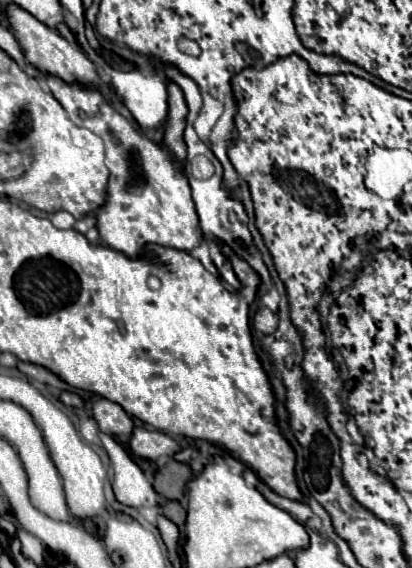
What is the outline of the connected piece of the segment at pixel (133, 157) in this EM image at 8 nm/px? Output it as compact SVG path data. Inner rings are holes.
M45 75L47 85L53 93L53 97L65 107L65 111L69 113L69 117L79 125L85 127L89 131L93 131L95 135L99 135L105 141L105 165L109 169L109 183L107 183L107 193L105 193L105 203L95 211L97 217L97 231L101 235L101 241L107 247L113 247L129 257L135 257L141 253L143 245L147 243L155 243L161 247L173 247L173 249L193 249L199 245L201 241L201 231L197 227L197 213L193 211L193 199L191 199L191 189L183 171L185 165L185 143L183 143L183 129L185 129L185 115L187 115L187 105L183 99L183 91L179 89L179 85L175 83L167 83L167 103L169 103L169 111L167 117L163 121L163 141L157 143L149 137L149 133L143 133L143 129L133 127L121 113L117 113L107 101L105 97L89 85L83 83L65 83L61 77L57 75ZM77 109L83 109L89 119L81 119L77 115Z

